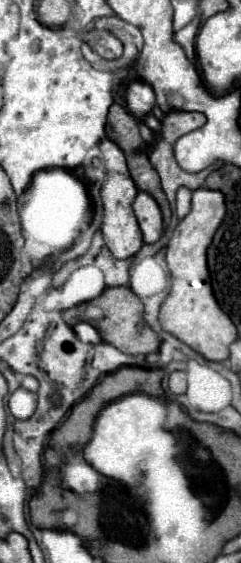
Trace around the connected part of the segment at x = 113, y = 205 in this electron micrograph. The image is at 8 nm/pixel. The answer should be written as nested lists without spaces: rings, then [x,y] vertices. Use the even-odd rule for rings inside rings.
[[[106,139],[100,143],[100,151],[106,159],[106,169],[108,169],[108,177],[102,183],[102,191],[100,191],[102,205],[104,205],[104,219],[102,219],[104,243],[116,259],[128,259],[128,257],[136,255],[142,247],[142,231],[140,231],[138,221],[136,221],[134,211],[132,211],[132,203],[134,203],[138,189],[136,189],[136,183],[132,181],[132,177],[128,173],[128,165],[126,165],[126,157],[124,157],[122,149],[114,141]]]

